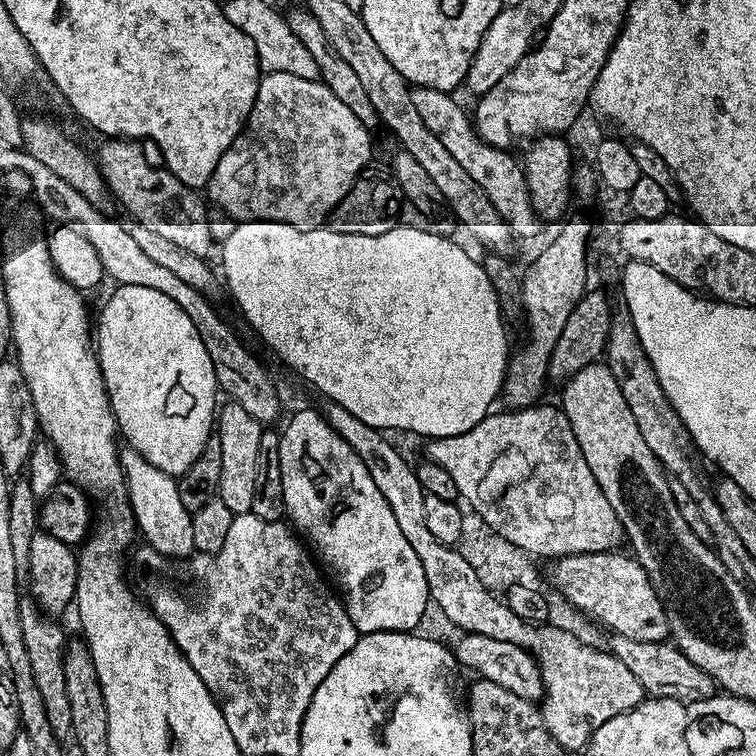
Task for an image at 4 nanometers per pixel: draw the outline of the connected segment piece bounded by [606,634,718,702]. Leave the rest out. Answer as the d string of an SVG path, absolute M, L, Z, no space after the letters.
M615 634L607 637L607 651L618 658L618 662L626 665L630 671L634 673L634 678L638 678L638 682L642 682L645 693L649 697L670 698L673 696L675 700L708 700L711 696L717 695L718 685L715 680L710 678L710 674L706 674L706 670L702 670L698 666L694 666L694 662L690 662L690 658L686 658L686 654L682 654L680 649L672 642L638 642L634 638L626 638Z

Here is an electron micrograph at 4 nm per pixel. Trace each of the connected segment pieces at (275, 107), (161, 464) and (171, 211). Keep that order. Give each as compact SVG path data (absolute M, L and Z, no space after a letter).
M266 72L261 75L258 94L254 106L248 115L248 122L240 129L240 135L237 136L231 146L218 158L214 166L212 177L208 179L206 185L207 199L213 200L215 207L224 212L225 216L232 217L237 222L245 220L273 220L289 224L295 228L319 228L327 221L329 214L342 202L346 190L350 190L352 183L356 181L357 176L365 171L368 159L372 156L372 135L373 133L365 127L364 123L358 118L335 95L327 88L325 84L320 83L319 79L298 78L298 74L282 74L281 72Z
M119 285L115 289L117 292L104 304L104 309L100 312L100 325L94 328L94 351L100 361L100 373L104 379L104 389L108 392L108 401L112 407L112 413L116 419L116 426L123 443L129 448L133 448L150 466L165 472L167 476L179 478L202 454L202 450L207 446L210 437L214 432L214 417L218 412L218 385L214 374L214 364L210 362L210 356L206 354L206 346L202 346L202 338L198 338L198 330L194 330L194 322L190 322L182 306L177 306L166 298L166 294L161 294L158 290L150 290L147 286L126 286Z
M108 140L94 152L94 159L107 191L121 209L124 207L129 212L131 219L195 256L207 257L211 248L213 251L207 226L209 209L204 208L205 201L197 189L186 187L167 167L155 168L132 140Z

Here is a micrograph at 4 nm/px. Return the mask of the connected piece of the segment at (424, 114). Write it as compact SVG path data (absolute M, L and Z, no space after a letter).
M413 87L410 91L411 101L417 109L419 117L426 125L426 130L442 143L447 151L456 159L458 166L478 183L491 204L499 212L499 216L508 224L513 237L532 236L536 232L538 217L532 208L532 199L525 184L524 169L521 161L516 160L507 149L496 148L485 143L475 130L471 117L454 100L451 93L428 87Z

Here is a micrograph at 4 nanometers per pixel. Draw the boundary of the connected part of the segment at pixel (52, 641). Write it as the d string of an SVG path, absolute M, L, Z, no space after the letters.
M21 599L20 618L22 620L22 642L26 642L26 655L30 658L30 674L34 674L34 686L38 686L38 694L42 694L42 710L46 710L46 719L50 722L50 730L59 738L71 733L71 716L69 697L66 694L66 679L63 674L63 660L66 637L56 625L55 619L41 613L35 600Z

